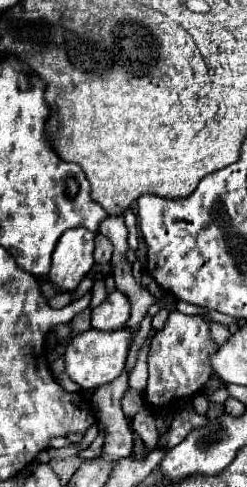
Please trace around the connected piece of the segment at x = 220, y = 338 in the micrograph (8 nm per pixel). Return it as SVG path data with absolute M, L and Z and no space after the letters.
M214 321L209 322L209 328L211 330L211 337L218 345L224 344L231 336L226 327Z

